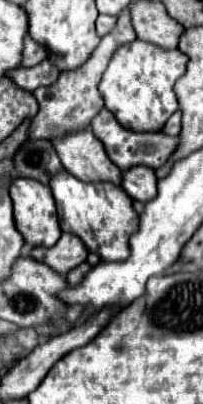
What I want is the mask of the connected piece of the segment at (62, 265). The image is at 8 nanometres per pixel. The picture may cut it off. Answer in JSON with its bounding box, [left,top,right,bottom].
[28,232,88,274]

